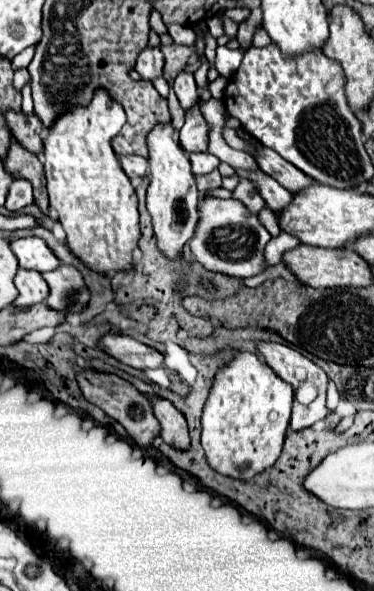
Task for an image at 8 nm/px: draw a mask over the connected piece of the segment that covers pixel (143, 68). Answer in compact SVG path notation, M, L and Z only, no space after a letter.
M147 46L145 50L141 50L141 54L137 56L137 64L135 70L141 74L143 80L153 80L163 76L163 54L159 48Z

